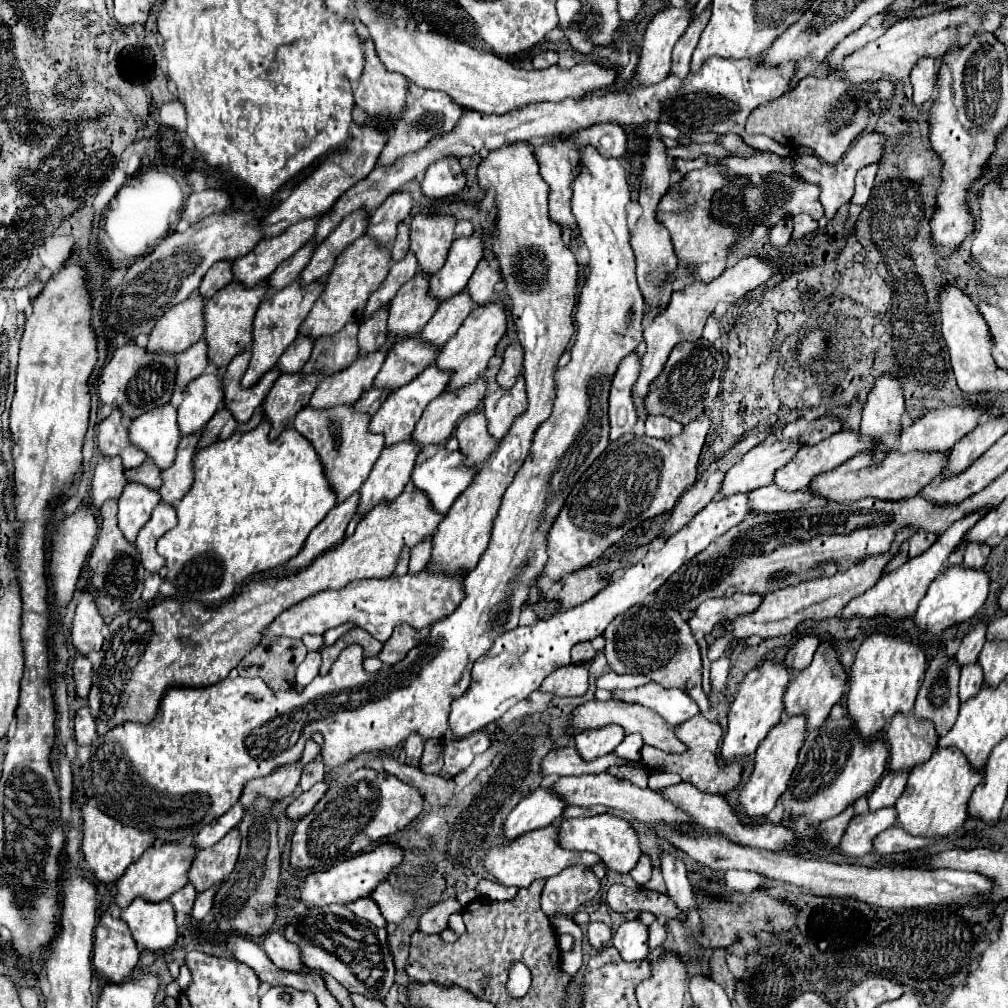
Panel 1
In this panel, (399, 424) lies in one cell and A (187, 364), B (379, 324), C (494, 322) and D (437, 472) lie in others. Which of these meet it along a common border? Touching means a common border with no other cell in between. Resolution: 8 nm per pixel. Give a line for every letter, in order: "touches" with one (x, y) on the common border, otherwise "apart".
A: apart
B: apart
C: touches (448, 371)
D: apart

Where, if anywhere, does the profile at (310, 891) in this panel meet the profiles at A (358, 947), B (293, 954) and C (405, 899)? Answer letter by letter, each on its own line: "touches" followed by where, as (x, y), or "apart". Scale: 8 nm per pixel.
A: touches (326, 905)
B: apart
C: touches (375, 886)

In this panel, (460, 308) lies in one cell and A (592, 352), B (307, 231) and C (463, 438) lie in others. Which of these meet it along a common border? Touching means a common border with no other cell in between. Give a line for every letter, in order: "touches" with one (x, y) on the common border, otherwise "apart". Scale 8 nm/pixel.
A: apart
B: apart
C: apart

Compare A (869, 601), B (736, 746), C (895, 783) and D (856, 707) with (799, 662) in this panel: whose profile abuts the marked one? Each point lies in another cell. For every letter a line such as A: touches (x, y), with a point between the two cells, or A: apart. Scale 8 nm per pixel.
A: apart
B: touches (788, 666)
C: apart
D: apart

